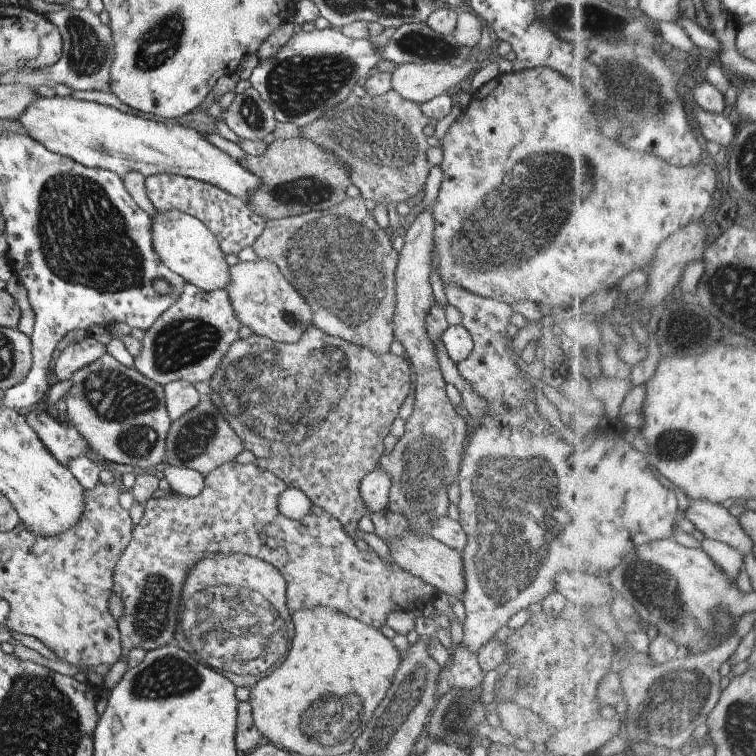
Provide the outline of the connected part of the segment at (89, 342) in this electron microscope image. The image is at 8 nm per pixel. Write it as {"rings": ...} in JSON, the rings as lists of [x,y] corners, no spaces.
{"rings":[[[85,336],[81,342],[67,344],[53,364],[53,374],[58,381],[66,381],[79,368],[95,362],[105,354],[105,346],[93,337]]]}

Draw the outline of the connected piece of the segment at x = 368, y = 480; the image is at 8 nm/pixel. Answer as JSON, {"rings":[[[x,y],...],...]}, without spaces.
{"rings":[[[376,466],[360,480],[359,494],[369,514],[379,513],[380,510],[384,510],[388,502],[390,486],[389,476]]]}

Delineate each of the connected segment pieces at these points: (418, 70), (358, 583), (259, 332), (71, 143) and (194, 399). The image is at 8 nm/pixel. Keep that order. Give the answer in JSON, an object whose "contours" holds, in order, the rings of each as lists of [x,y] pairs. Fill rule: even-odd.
{"contours":[[[[472,47],[467,60],[458,67],[437,62],[398,65],[389,74],[389,84],[401,98],[419,105],[430,98],[445,94],[455,84],[468,80],[481,57],[479,47]]],[[[236,460],[226,462],[204,474],[203,490],[199,496],[183,497],[171,492],[164,497],[150,498],[143,504],[143,516],[139,524],[133,527],[131,540],[117,558],[113,566],[113,586],[111,592],[121,598],[123,616],[116,621],[120,638],[120,658],[102,677],[101,690],[111,690],[127,670],[125,658],[130,649],[140,647],[148,650],[159,648],[174,642],[173,635],[179,606],[182,599],[181,588],[187,572],[201,558],[215,554],[244,554],[257,557],[273,565],[285,581],[286,606],[289,613],[302,608],[329,606],[338,613],[354,618],[367,626],[378,628],[385,623],[385,616],[391,610],[406,610],[409,602],[417,598],[432,599],[438,590],[425,584],[419,578],[403,572],[397,564],[383,562],[373,549],[358,550],[353,539],[341,526],[341,523],[329,513],[322,511],[319,516],[307,514],[301,520],[285,518],[278,511],[277,498],[285,486],[279,478],[269,471],[261,470],[254,463],[238,463]]],[[[253,260],[253,262],[243,262],[229,266],[229,282],[225,286],[225,292],[231,302],[231,308],[237,316],[241,325],[247,326],[251,332],[257,336],[269,338],[278,343],[294,343],[301,338],[303,330],[309,330],[311,322],[311,310],[289,286],[289,282],[281,274],[279,268],[273,262],[264,260]]],[[[51,96],[51,98],[39,97],[31,102],[23,114],[17,118],[21,128],[29,134],[35,142],[39,142],[50,152],[57,153],[66,158],[89,168],[105,169],[122,177],[127,172],[138,172],[144,177],[154,174],[172,174],[185,178],[192,178],[199,182],[206,182],[211,186],[220,188],[223,192],[240,198],[247,203],[249,196],[255,192],[255,188],[261,184],[255,174],[245,170],[238,160],[225,154],[197,131],[183,127],[179,124],[157,122],[120,112],[111,106],[102,105],[92,101],[74,100],[70,97]]],[[[184,380],[168,382],[162,390],[165,410],[170,421],[177,420],[180,416],[187,414],[202,399],[195,387]]]]}

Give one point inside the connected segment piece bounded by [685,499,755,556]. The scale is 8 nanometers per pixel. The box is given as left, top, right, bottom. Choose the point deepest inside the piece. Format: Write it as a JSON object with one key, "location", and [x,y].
{"location":[716,522]}

